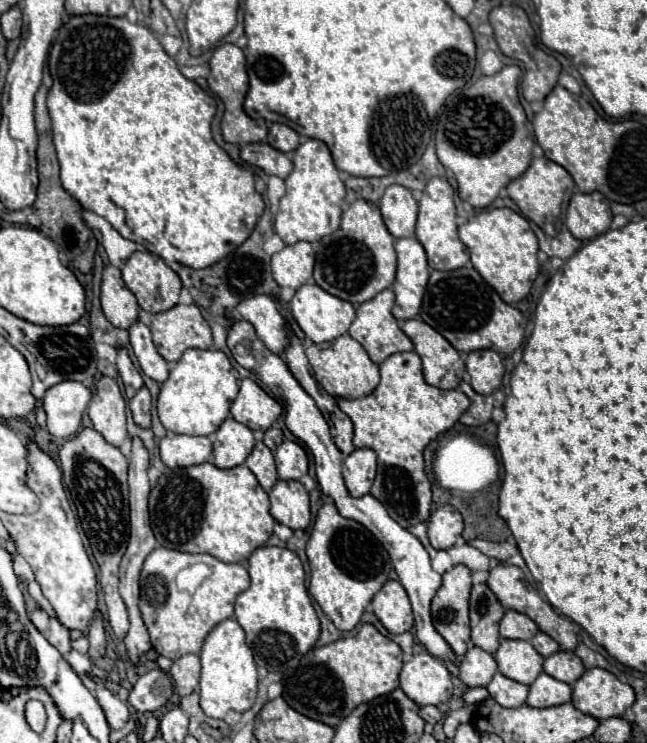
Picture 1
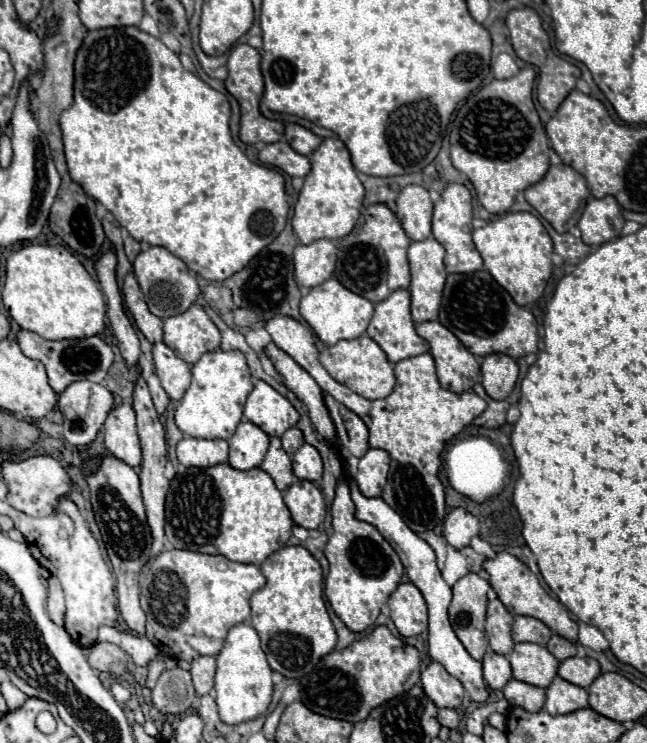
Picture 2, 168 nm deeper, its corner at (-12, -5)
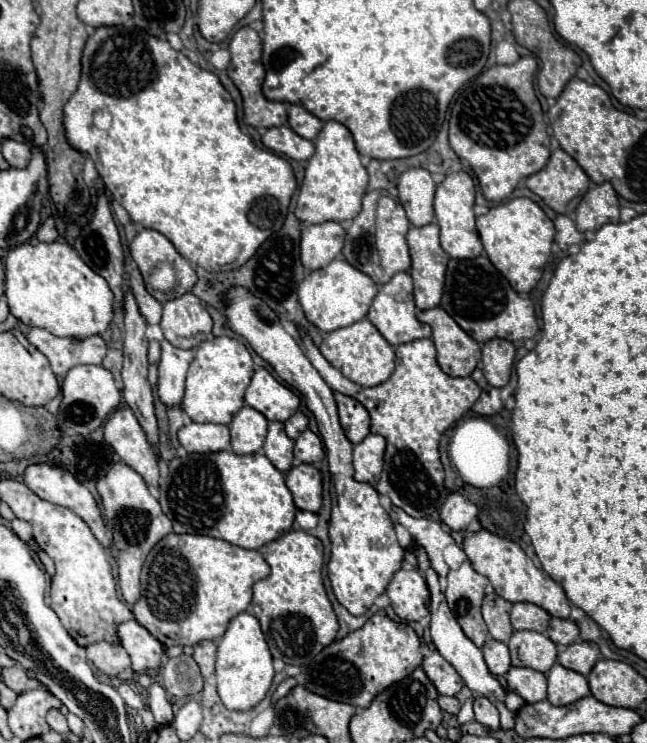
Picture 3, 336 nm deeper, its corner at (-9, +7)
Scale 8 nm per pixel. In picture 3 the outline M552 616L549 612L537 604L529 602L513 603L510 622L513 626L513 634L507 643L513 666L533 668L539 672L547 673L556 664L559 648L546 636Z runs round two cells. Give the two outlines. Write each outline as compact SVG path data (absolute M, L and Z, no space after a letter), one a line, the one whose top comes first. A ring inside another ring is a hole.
M529 602L513 603L510 622L514 631L533 630L546 633L552 616L549 612L537 604Z
M533 630L513 631L507 643L513 666L547 673L556 664L559 648L546 633Z

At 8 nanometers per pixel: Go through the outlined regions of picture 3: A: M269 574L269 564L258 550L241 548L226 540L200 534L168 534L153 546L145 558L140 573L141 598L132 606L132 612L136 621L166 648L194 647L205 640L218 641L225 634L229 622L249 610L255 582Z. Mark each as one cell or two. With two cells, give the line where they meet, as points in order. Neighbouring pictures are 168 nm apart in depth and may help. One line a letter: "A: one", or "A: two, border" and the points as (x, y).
A: one

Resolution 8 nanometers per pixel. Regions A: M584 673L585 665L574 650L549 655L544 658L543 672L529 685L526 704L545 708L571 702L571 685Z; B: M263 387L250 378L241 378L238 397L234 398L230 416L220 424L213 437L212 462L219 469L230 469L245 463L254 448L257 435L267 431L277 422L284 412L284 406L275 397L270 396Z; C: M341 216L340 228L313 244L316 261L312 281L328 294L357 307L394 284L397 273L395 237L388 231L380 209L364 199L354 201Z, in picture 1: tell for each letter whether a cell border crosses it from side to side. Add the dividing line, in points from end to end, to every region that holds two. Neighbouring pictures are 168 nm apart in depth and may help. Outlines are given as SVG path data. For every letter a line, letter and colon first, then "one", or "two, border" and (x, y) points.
A: two, border (543, 672), (547, 672), (570, 686)
B: two, border (230, 416), (245, 424), (256, 433)
C: one

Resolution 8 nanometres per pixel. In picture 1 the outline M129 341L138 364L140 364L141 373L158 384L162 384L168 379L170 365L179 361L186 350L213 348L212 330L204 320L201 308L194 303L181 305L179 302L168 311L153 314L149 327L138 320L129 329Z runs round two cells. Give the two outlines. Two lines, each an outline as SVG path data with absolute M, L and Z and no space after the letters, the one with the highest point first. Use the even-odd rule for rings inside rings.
M180 302L172 309L152 315L150 321L150 332L152 341L158 349L158 353L166 359L169 365L173 365L180 360L183 353L190 348L211 349L213 348L213 334L207 321L201 313L201 308L192 303L192 305L181 305Z
M138 320L129 329L129 341L138 364L140 364L141 373L158 384L164 383L170 374L170 365L158 353L156 345L152 341L150 328Z

